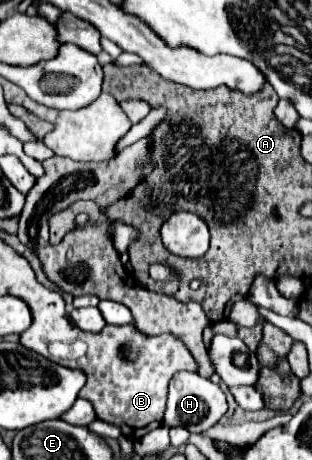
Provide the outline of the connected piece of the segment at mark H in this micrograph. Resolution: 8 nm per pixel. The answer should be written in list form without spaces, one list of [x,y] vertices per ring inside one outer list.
[[[176,372],[176,376],[170,380],[168,388],[168,402],[164,412],[164,424],[166,426],[184,426],[186,430],[198,434],[214,426],[228,410],[226,396],[222,388],[208,378],[198,376],[196,372]]]

